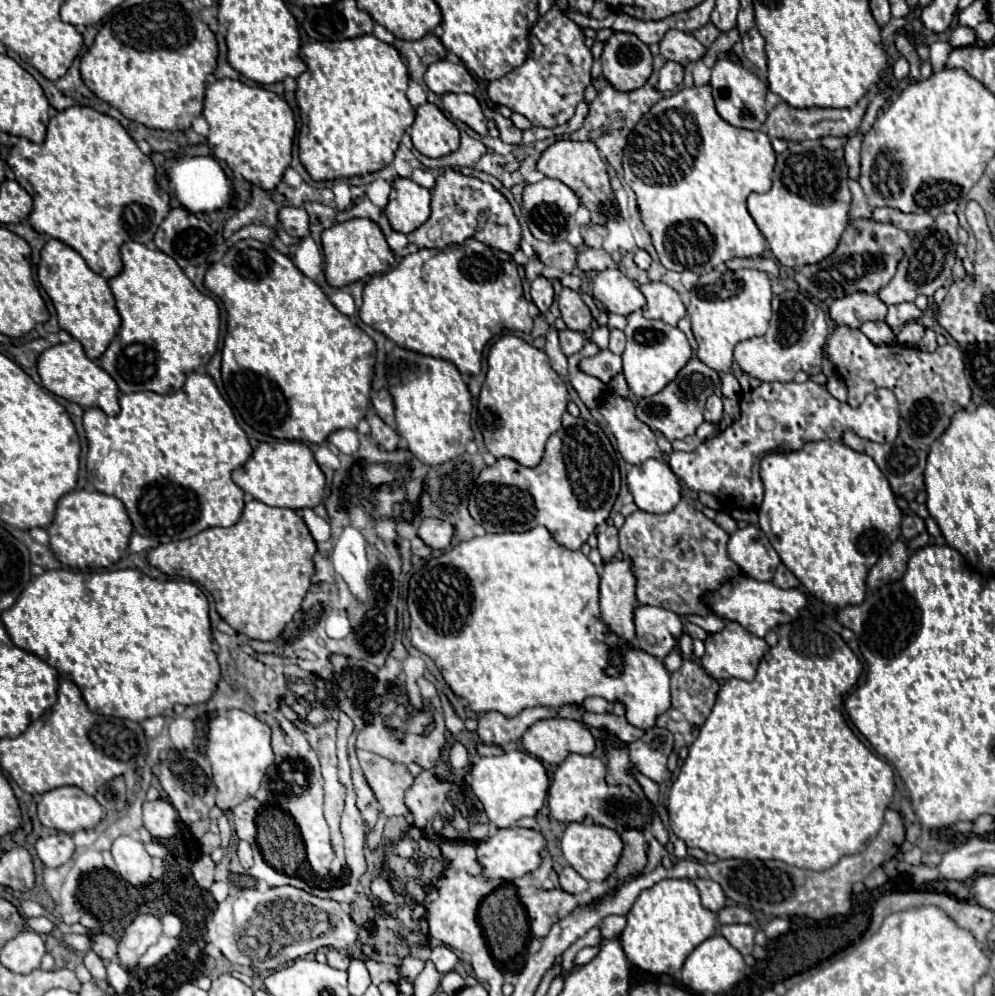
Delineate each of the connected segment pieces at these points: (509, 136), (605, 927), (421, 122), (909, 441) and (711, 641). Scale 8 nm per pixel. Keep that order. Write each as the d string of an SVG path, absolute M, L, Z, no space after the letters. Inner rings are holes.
M495 114L493 120L495 120L497 128L499 128L499 134L501 134L499 138L501 138L503 142L507 142L507 144L521 144L521 130L515 128L509 118L505 118L505 116L501 116L501 114Z
M609 915L601 924L601 941L619 937L627 923L626 916Z
M429 102L415 110L415 122L411 124L409 136L413 146L429 158L441 158L459 148L459 130L435 104Z
M837 326L835 332L829 336L825 348L837 374L847 384L849 406L859 406L861 400L875 388L891 390L899 400L901 426L893 446L877 446L871 440L859 438L853 432L843 434L843 444L857 452L869 454L887 476L895 494L903 484L911 484L915 490L923 490L925 458L931 444L939 436L943 436L947 424L951 424L951 416L967 408L971 402L971 388L965 378L963 352L951 343L937 348L935 352L923 352L919 348L909 348L901 344L875 346L861 330L851 330L847 326Z
M727 622L725 628L717 634L711 634L705 640L705 656L701 658L701 666L705 672L715 680L727 680L727 678L741 678L751 682L755 678L755 670L763 654L769 650L767 642L763 638L757 638L749 634L745 628L741 628L735 622ZM709 646L709 648L707 648Z

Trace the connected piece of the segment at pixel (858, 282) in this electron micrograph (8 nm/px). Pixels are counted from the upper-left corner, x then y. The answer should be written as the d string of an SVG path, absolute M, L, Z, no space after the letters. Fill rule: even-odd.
M853 220L845 228L833 254L813 266L795 268L795 282L803 292L811 294L819 302L837 300L855 292L877 294L893 278L895 268L909 244L911 238L891 224L881 224L875 220Z

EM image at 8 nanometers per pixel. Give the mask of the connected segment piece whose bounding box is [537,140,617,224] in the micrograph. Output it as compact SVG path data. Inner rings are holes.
M557 140L547 150L543 150L537 170L543 172L549 178L563 180L587 206L591 212L591 220L597 224L605 224L609 218L615 218L617 204L613 198L613 190L609 184L609 176L605 170L605 162L601 160L601 154L593 142L575 142L575 140Z

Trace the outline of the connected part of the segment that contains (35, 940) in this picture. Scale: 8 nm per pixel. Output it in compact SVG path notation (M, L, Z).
M23 930L11 938L1 950L1 964L15 974L29 974L41 966L45 942L33 930Z

